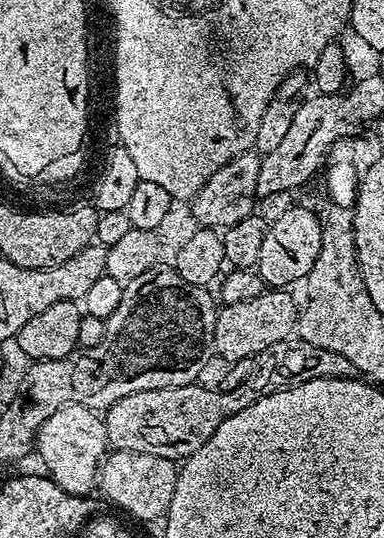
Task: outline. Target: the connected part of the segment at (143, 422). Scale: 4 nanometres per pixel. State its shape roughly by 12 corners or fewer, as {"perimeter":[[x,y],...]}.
{"perimeter":[[298,337],[256,355],[249,377],[121,397],[107,442],[182,461],[223,419],[356,365]]}

